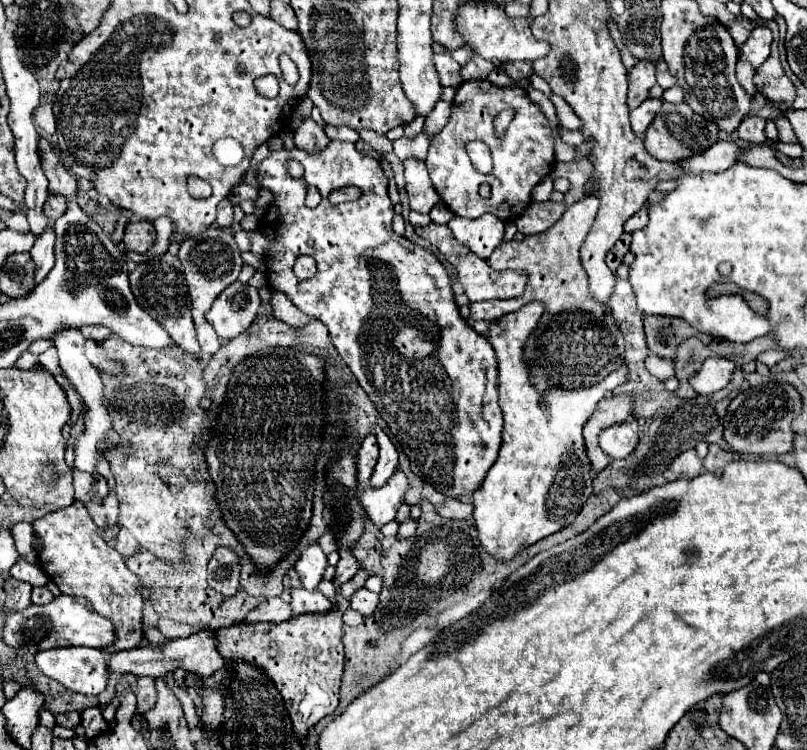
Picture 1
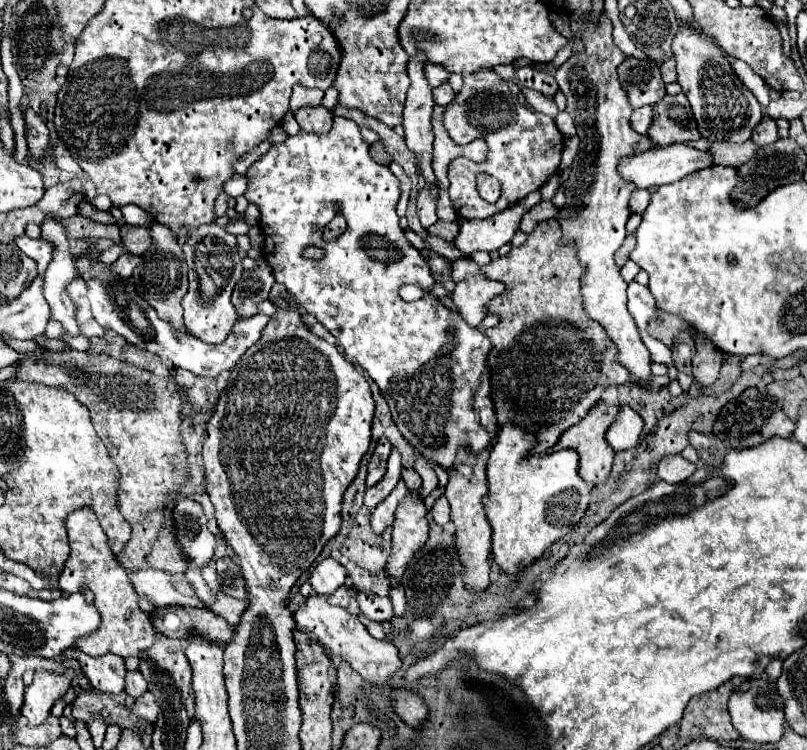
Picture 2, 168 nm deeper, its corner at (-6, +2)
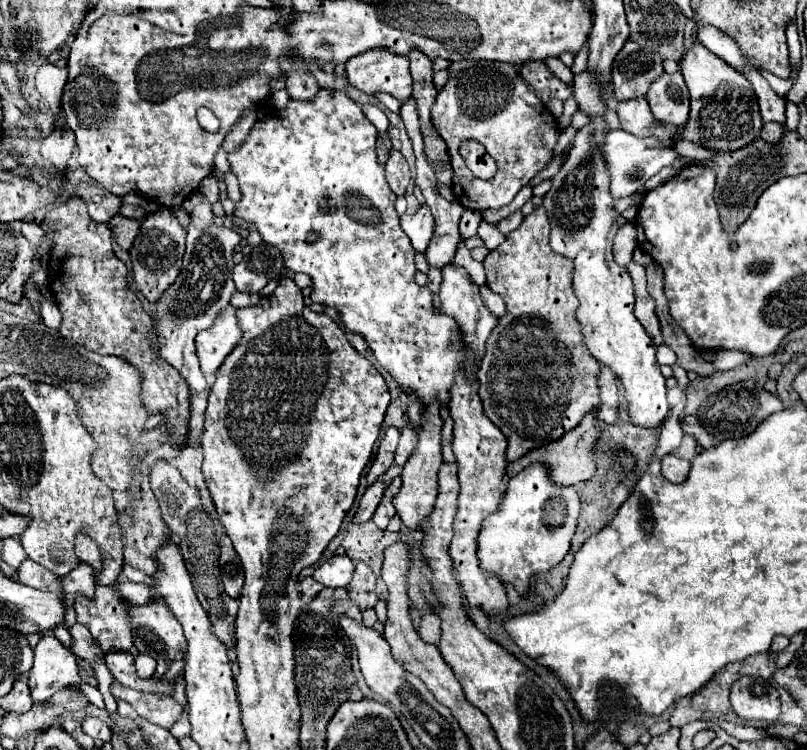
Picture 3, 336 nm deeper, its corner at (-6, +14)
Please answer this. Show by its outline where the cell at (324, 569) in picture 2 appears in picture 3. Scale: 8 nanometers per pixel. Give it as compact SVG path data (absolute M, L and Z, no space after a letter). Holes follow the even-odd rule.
M333 556L325 560L313 574L317 582L321 582L325 588L347 588L355 572L355 564L347 556Z

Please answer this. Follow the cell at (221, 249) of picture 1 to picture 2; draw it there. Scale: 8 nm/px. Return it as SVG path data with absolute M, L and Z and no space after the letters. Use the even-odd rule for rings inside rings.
M213 222L195 230L195 236L191 236L183 244L183 252L189 266L189 292L183 298L183 310L185 310L183 320L187 332L201 338L203 342L221 344L229 336L233 324L237 322L235 308L229 300L233 286L243 272L237 240L223 226Z

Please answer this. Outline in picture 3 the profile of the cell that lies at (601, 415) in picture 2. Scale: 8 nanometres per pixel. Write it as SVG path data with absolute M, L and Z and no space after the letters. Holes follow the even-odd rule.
M593 412L587 414L579 428L573 428L571 432L567 432L563 438L559 438L559 442L551 442L543 448L537 448L537 450L531 450L527 456L519 458L517 462L509 462L507 468L505 468L505 476L513 478L515 474L519 474L523 468L527 468L529 464L535 464L535 462L541 462L549 468L549 478L557 484L557 486L571 486L571 484L577 484L577 482L585 482L589 480L593 474L595 474L595 458L593 458L593 448L597 444L597 438L599 438L599 426L593 418Z

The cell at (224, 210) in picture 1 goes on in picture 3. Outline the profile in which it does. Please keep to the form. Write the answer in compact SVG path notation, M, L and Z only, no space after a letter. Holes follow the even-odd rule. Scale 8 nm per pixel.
M207 176L203 182L201 182L201 186L199 186L199 192L211 202L211 204L215 204L217 200L219 200L219 186L217 186L219 182L217 182L217 178L215 176Z

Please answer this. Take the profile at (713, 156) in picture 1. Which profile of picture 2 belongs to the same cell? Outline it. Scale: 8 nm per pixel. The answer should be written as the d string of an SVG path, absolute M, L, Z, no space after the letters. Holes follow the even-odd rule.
M671 144L667 148L651 148L649 152L643 152L639 156L629 156L627 160L621 160L619 174L625 180L631 180L637 184L637 188L651 188L651 186L663 186L669 182L675 182L691 172L703 170L713 166L713 154L709 150L697 150L687 144Z

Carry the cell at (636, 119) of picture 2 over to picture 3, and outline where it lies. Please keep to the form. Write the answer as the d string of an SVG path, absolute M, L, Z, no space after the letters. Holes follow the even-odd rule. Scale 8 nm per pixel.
M633 98L617 104L617 116L621 122L621 130L637 136L637 138L655 138L663 146L675 144L677 126L675 124L663 124L655 120L651 114L651 108L645 98Z

